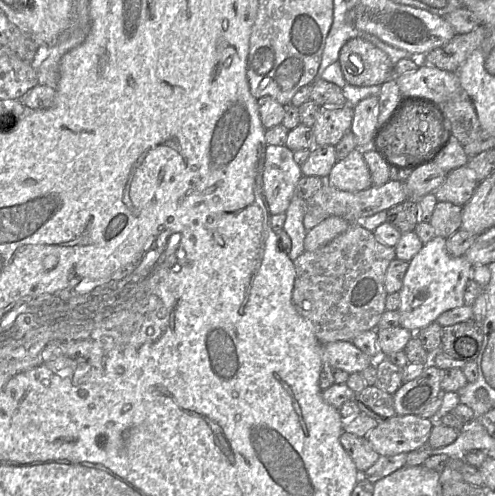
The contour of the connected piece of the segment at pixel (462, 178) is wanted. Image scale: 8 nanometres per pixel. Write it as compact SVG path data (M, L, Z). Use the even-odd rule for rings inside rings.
M468 165L448 173L443 184L434 192L438 201L464 206L474 195L478 180Z

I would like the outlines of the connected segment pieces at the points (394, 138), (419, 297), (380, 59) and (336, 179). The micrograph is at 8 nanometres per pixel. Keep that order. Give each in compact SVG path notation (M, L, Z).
M409 102L379 133L371 147L391 162L407 167L418 167L421 164L434 161L448 142L449 133L442 113L431 104Z
M435 236L409 262L399 291L400 326L416 332L436 319L445 311L464 305L464 290L469 279L474 278L474 266L465 256L453 257L446 249L447 239Z
M358 37L342 46L337 62L345 81L352 86L380 86L394 76L394 65L389 56L371 42Z
M356 148L344 159L337 160L325 179L326 182L339 190L349 192L358 192L371 187L371 176L362 150Z

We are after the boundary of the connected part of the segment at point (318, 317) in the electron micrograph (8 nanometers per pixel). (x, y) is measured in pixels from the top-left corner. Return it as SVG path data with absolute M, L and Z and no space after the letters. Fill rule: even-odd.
M350 223L347 230L331 242L317 250L304 251L293 261L296 274L292 291L293 305L322 345L336 341L352 342L360 333L377 327L381 315L386 311L385 274L395 258L394 247L380 243L371 231Z

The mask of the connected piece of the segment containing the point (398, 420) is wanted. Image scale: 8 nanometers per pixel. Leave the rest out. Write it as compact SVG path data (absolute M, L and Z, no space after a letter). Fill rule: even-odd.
M419 415L387 418L370 430L365 438L380 456L410 453L427 444L434 421Z

